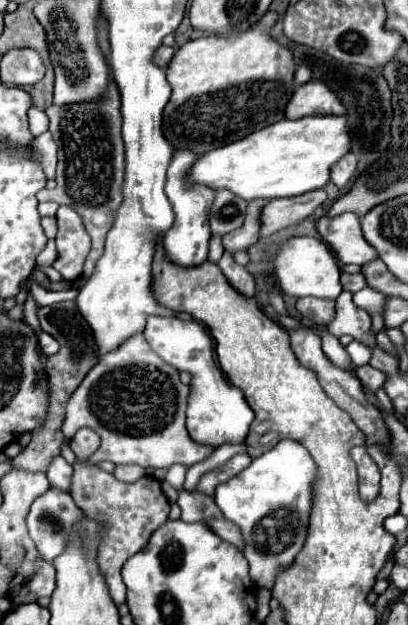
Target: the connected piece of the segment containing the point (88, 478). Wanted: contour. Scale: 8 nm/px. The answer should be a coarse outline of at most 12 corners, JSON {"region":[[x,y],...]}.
{"region":[[73,464],[71,496],[107,522],[99,568],[115,604],[121,568],[167,522],[169,500],[153,476],[127,484]]}

